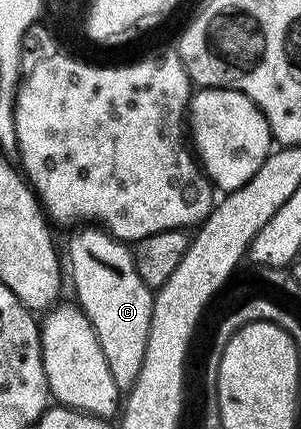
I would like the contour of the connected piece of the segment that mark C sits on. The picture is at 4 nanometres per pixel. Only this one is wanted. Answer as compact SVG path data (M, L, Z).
M92 226L77 232L80 233L68 244L68 256L66 252L67 267L69 264L73 272L75 303L94 326L94 334L98 334L98 346L102 346L106 366L110 366L110 378L121 390L127 390L138 378L138 370L142 370L154 292L142 282L125 241Z

